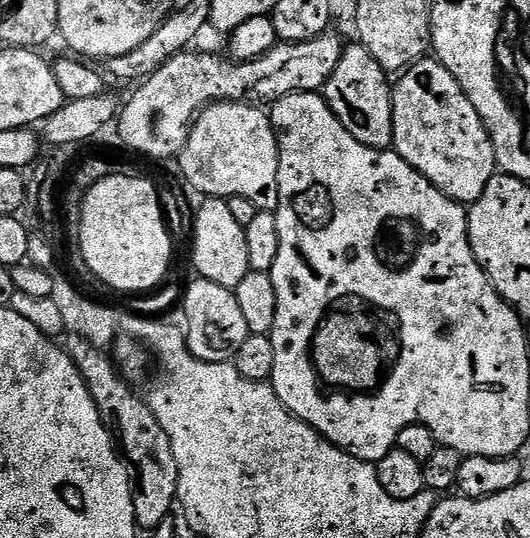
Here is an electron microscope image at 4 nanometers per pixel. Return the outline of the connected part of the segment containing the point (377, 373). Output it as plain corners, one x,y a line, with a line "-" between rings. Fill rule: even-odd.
338,293
338,297
330,297
326,309
318,313
314,329
310,329
310,341
306,341
306,365
310,365
310,373
314,373
314,389
318,389
318,397
346,397
346,401
374,401
374,397
390,385
390,377
398,373
402,353
406,353
402,317
398,317
394,309
386,309
386,305
370,301
370,297
362,297
362,293

